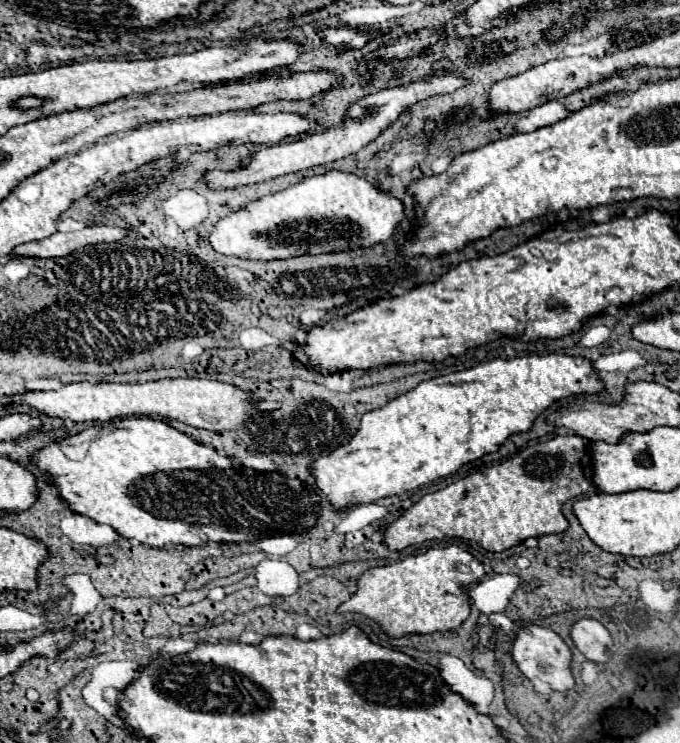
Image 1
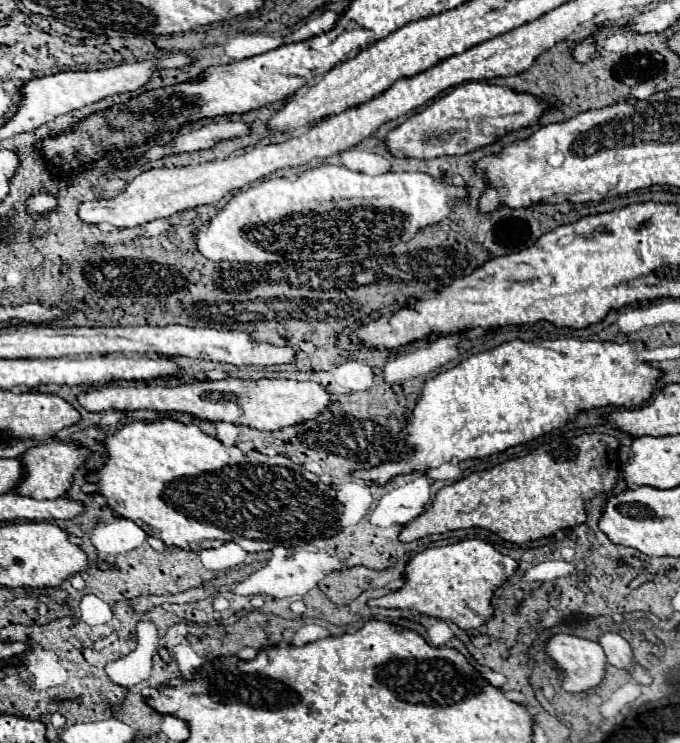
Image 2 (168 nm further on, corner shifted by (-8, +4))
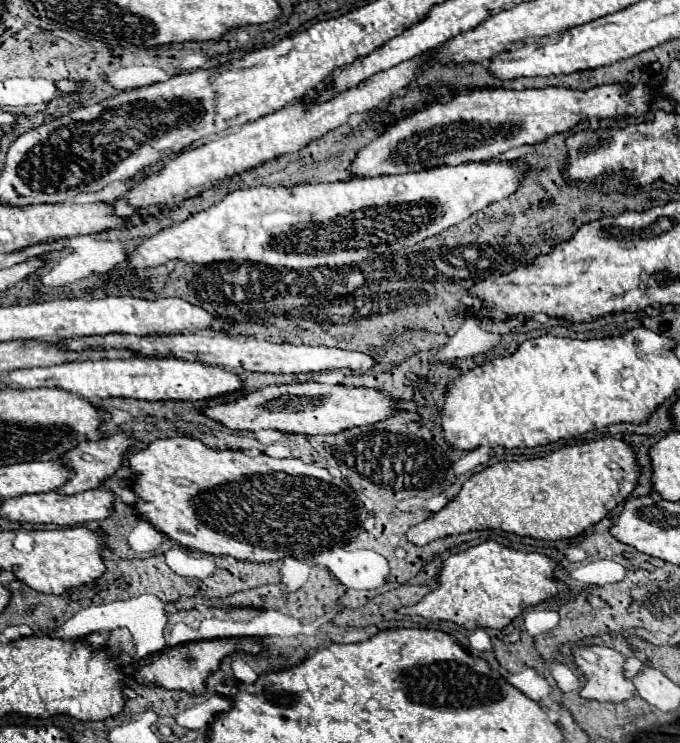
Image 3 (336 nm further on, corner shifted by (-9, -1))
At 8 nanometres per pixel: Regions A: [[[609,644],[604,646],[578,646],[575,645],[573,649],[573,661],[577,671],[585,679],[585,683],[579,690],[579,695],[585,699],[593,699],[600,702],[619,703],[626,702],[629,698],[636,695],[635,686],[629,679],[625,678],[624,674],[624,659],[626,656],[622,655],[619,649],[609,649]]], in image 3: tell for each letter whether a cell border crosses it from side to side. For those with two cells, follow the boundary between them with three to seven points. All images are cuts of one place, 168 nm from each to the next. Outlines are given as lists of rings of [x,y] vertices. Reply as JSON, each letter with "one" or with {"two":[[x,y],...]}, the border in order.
{"A":"one"}

